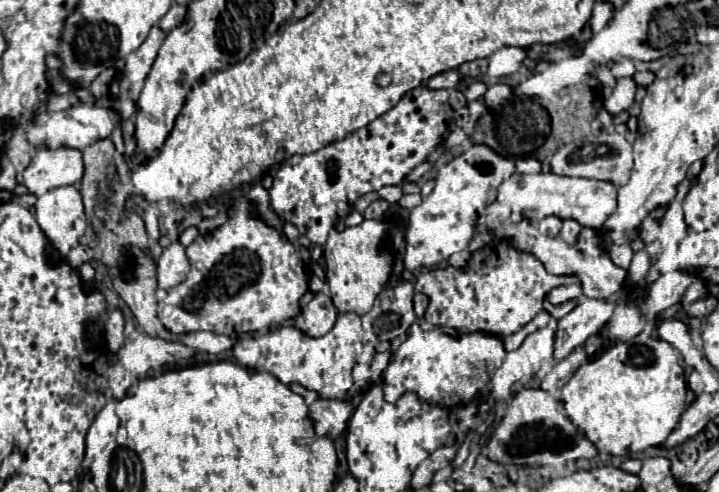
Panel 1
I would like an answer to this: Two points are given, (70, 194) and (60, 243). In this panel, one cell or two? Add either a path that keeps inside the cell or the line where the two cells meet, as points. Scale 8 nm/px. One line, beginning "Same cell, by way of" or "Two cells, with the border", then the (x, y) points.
Same cell, by way of (61, 217)

